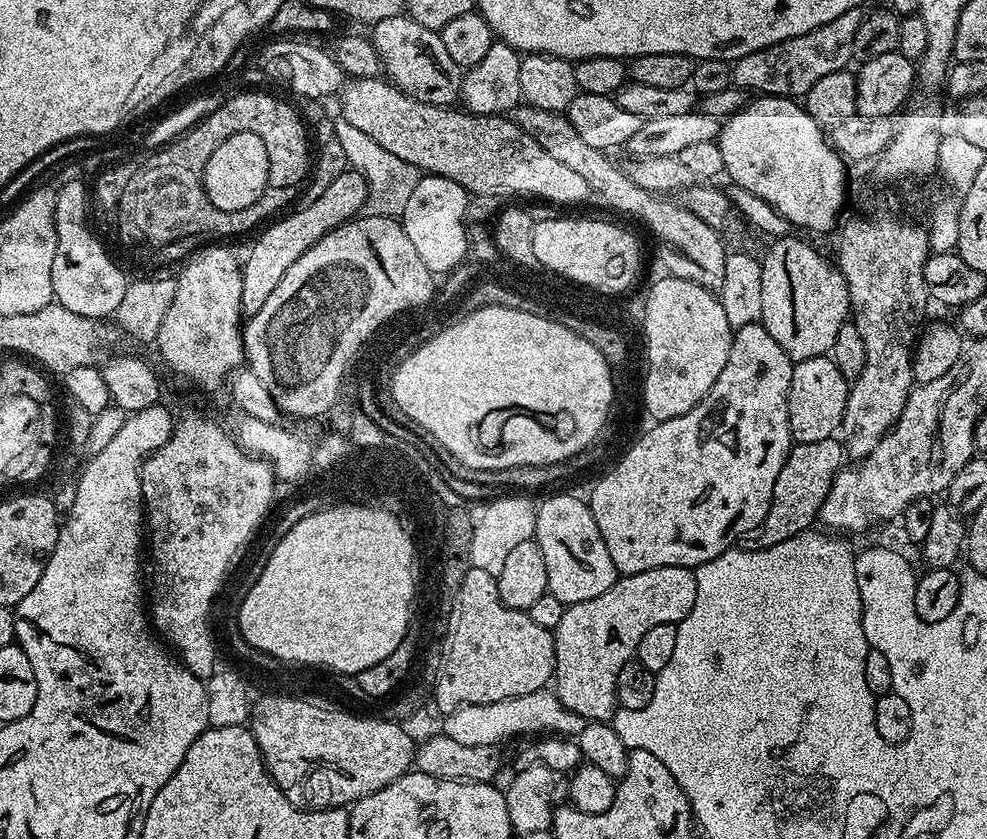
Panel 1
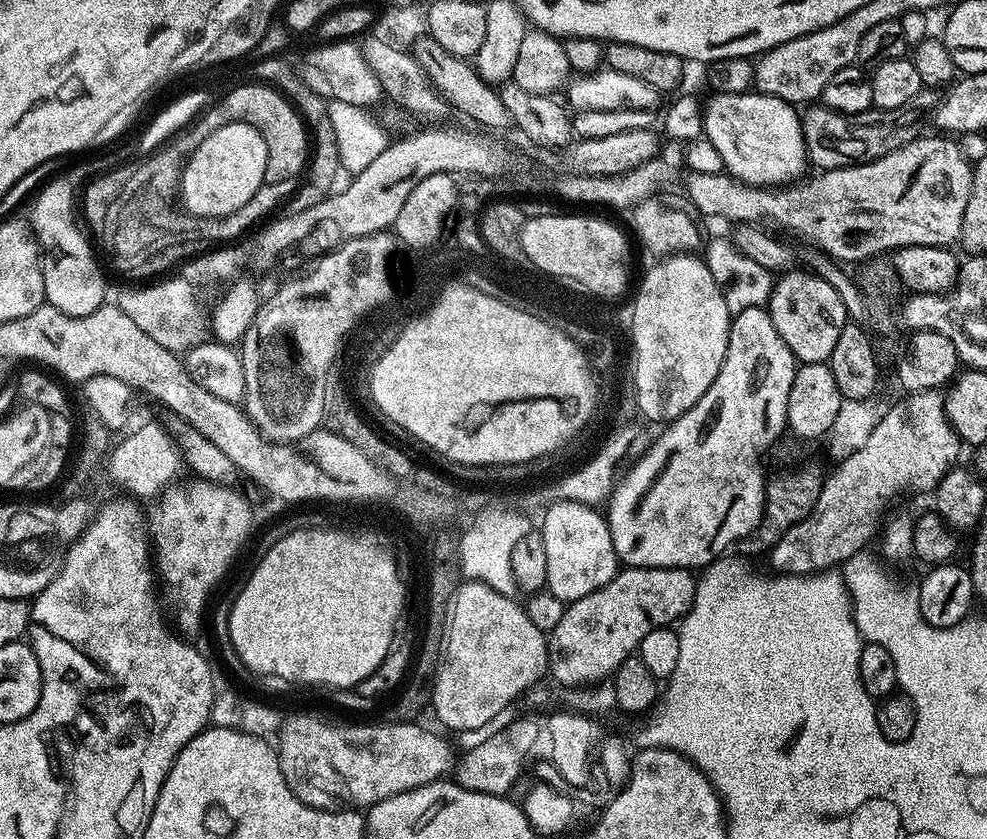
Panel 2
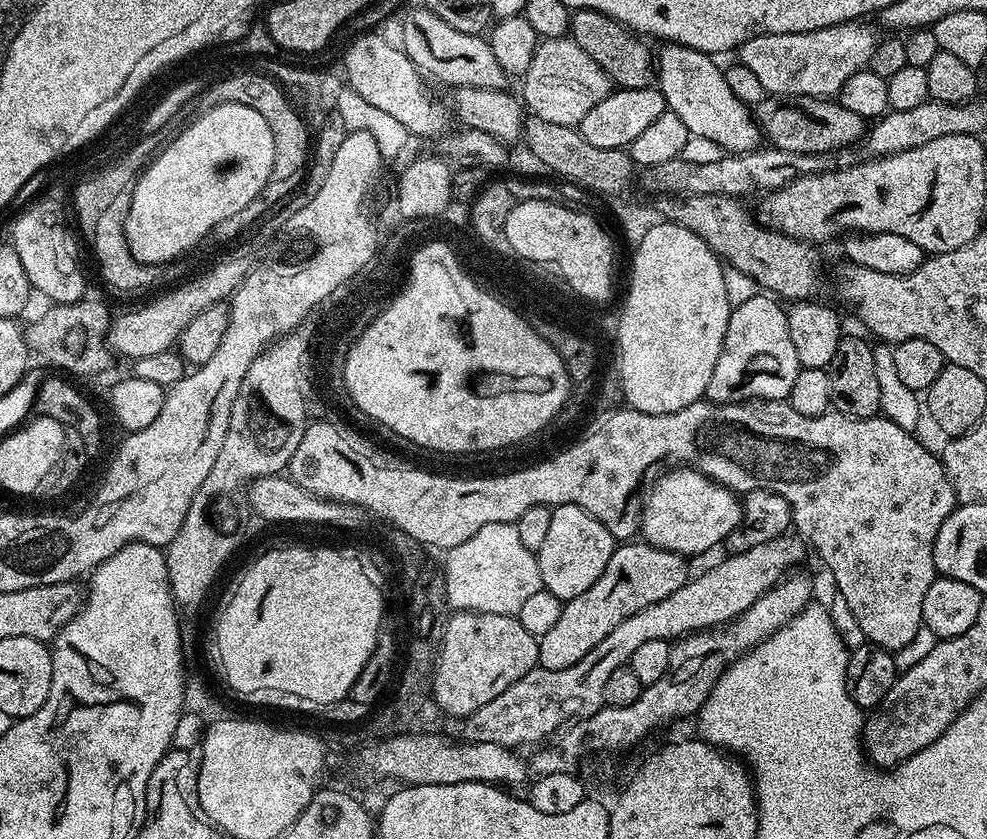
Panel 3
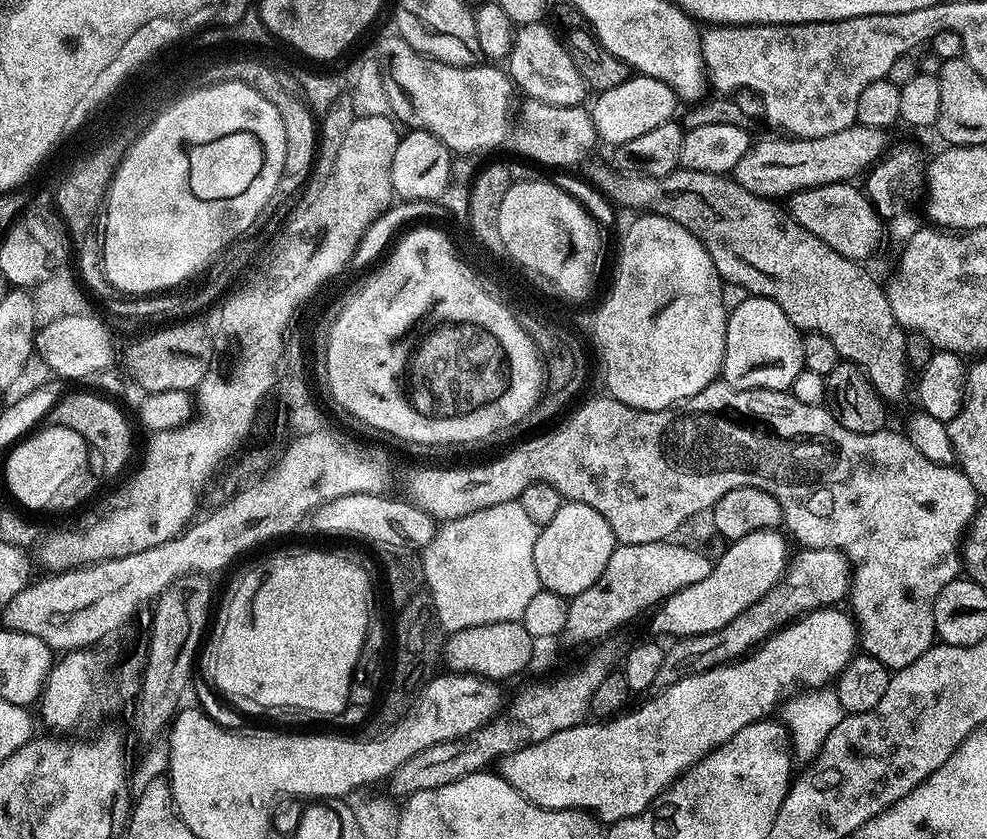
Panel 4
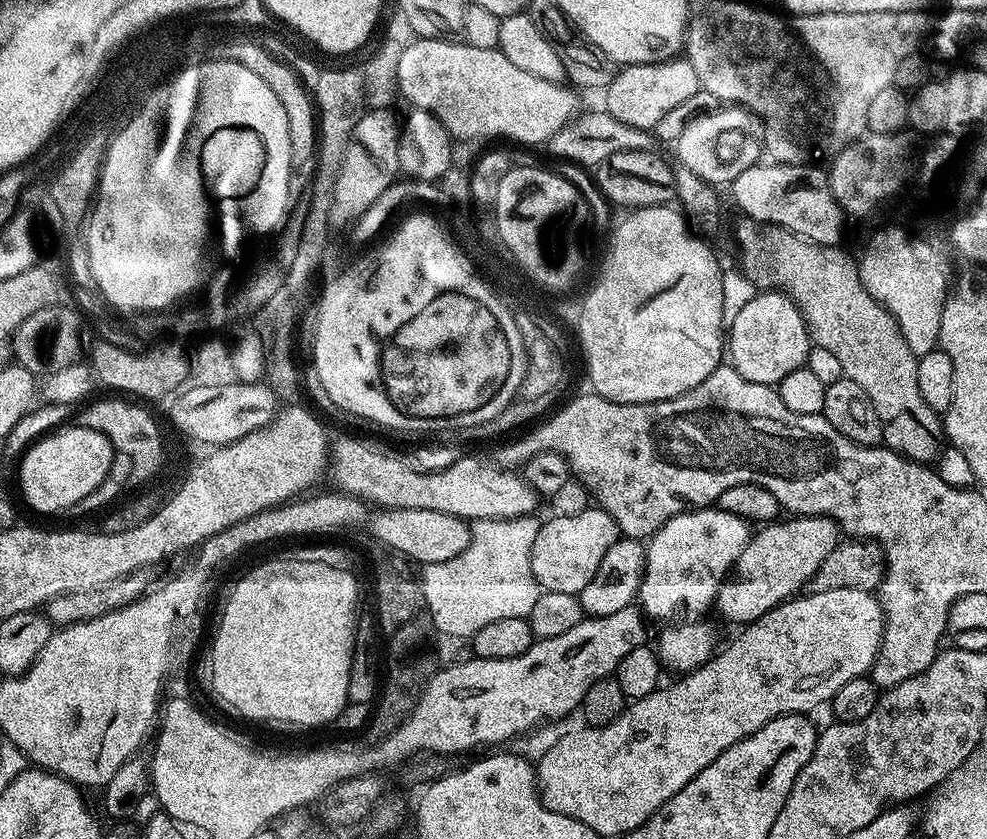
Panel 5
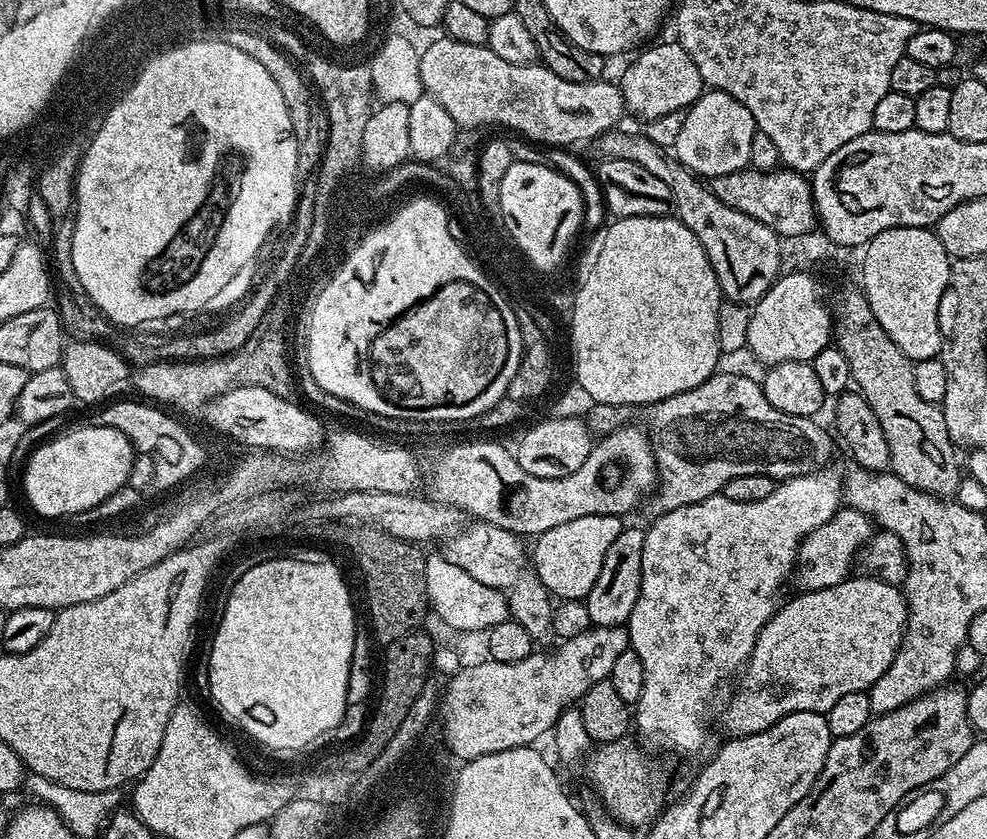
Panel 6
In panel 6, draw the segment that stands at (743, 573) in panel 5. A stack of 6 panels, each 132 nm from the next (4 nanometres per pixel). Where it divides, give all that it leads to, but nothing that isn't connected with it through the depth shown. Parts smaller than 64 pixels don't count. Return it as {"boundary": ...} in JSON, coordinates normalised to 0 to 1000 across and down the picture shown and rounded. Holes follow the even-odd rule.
{"boundary":[[[852,604],[850,610],[841,617],[829,632],[825,632],[811,647],[811,658],[806,662],[804,696],[811,706],[824,706],[841,698],[849,698],[854,691],[860,690],[869,664],[875,657],[875,650],[886,638],[886,621],[867,605]]]}

